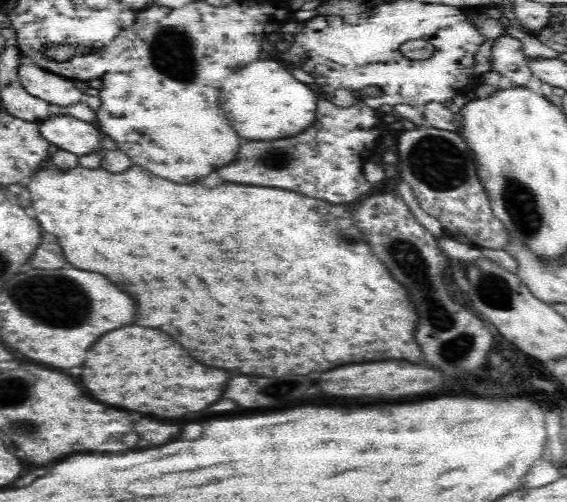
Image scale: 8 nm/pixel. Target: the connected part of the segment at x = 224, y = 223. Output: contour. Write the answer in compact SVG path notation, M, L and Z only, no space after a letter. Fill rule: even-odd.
M51 162L40 167L31 176L31 181L26 187L31 194L32 209L36 211L36 219L40 221L44 231L58 237L58 243L60 243L66 259L80 269L106 275L112 283L116 283L116 287L120 287L122 291L132 295L138 303L136 323L140 323L142 327L156 327L156 329L172 335L178 343L184 345L184 349L190 351L190 355L198 363L204 363L204 365L216 367L216 369L236 371L242 375L280 377L280 375L306 375L310 371L328 371L328 369L334 369L334 367L340 367L346 363L366 363L366 361L384 361L384 359L406 359L410 363L418 363L418 359L422 357L422 351L414 341L414 333L418 327L418 315L410 301L410 295L398 281L392 279L392 275L388 273L384 263L374 257L372 248L366 243L366 236L362 234L360 228L356 228L356 224L352 222L350 209L344 203L334 205L324 199L314 199L278 187L252 187L252 185L236 185L236 183L224 183L220 187L206 189L198 183L196 185L182 185L182 183L178 185L168 179L162 179L162 189L160 189L160 177L156 177L150 171L140 169L140 167L130 167L128 171L122 171L122 173L110 173L104 169L89 169L80 164L76 165L74 169L58 169L55 165L51 165ZM160 247L164 253L156 251ZM262 339L264 339L264 347L254 347ZM306 347L312 347L314 361L308 361L304 365L306 357L300 353L308 353L308 351L304 351Z

